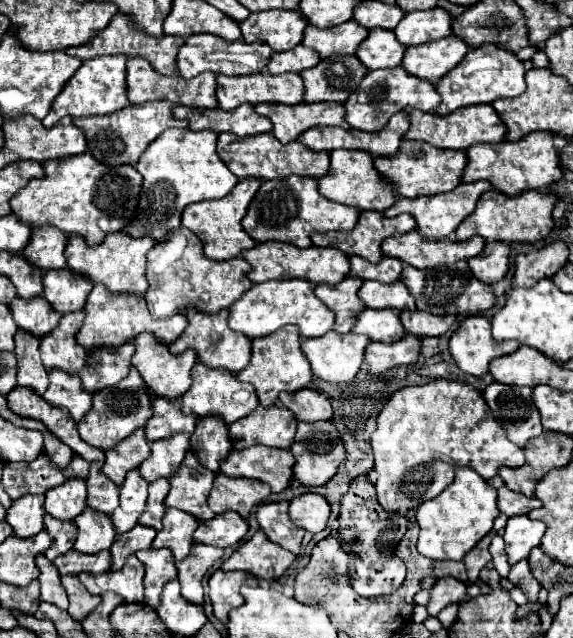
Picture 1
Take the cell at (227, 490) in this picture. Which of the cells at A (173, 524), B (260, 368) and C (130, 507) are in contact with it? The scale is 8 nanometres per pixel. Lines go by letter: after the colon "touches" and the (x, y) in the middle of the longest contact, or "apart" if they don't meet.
A: apart
B: apart
C: apart

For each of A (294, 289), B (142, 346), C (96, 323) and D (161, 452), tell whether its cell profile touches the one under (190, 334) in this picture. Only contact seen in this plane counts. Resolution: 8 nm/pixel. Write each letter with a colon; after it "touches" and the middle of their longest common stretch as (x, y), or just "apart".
A: touches (235, 330)
B: touches (183, 352)
C: touches (183, 330)
D: apart

